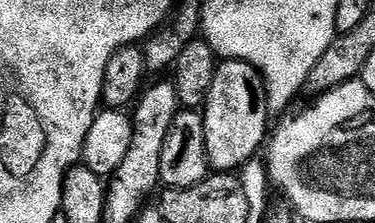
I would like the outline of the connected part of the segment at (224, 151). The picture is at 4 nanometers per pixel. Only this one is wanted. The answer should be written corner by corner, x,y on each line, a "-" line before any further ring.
222,60
216,70
216,78
212,78
212,90
208,90
208,98
204,105
204,136
208,142
208,158
211,169
218,174
230,174
241,164
246,164
254,155
263,151
271,131
270,112
272,106
266,97
266,84
254,67
243,60

